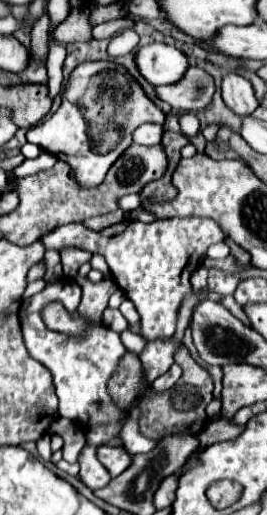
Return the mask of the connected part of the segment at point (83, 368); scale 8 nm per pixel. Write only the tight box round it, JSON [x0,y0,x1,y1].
[21,276,125,428]

